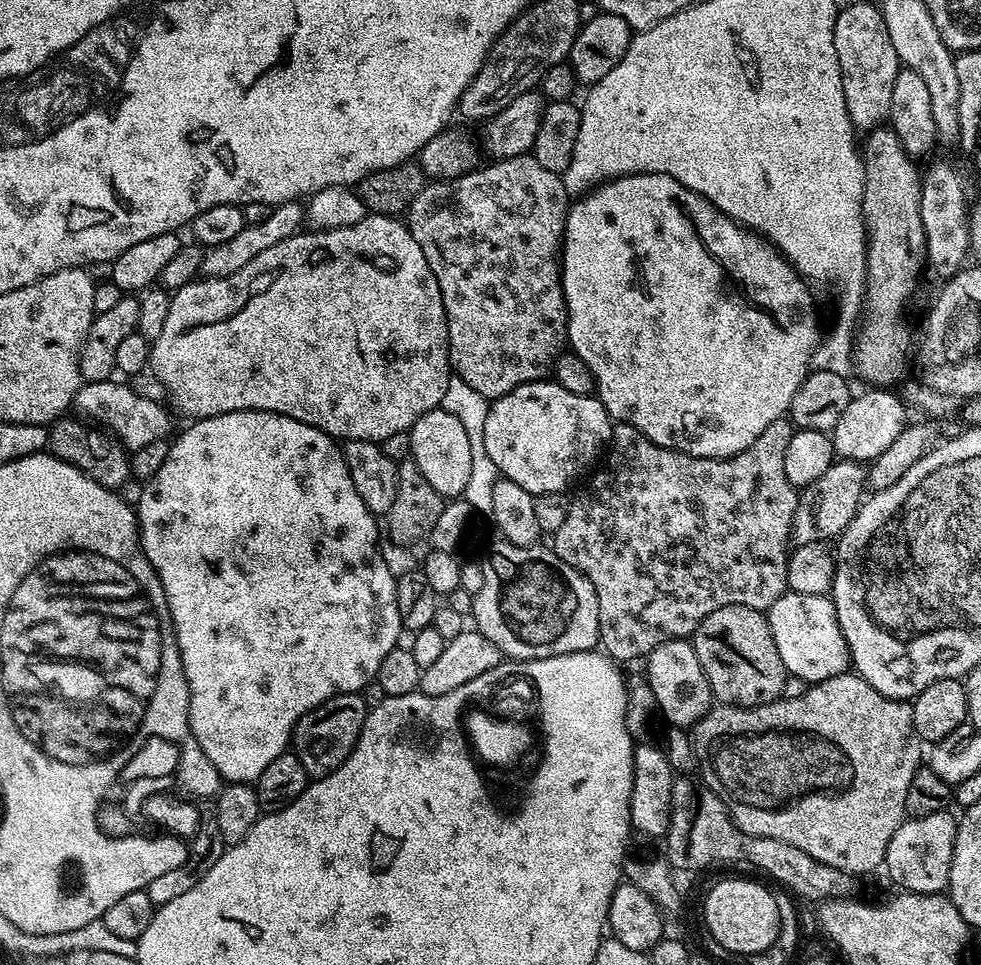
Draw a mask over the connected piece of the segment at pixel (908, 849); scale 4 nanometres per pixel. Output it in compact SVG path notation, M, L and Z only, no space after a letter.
M945 810L906 818L900 823L898 830L894 830L894 838L890 838L883 867L888 868L888 876L897 884L897 889L937 894L947 889L958 823L957 817L952 817L950 813L951 811Z

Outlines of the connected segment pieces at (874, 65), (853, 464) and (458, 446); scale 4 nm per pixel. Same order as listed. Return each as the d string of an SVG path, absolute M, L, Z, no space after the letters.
M848 4L839 9L834 26L834 50L838 50L838 66L842 70L842 86L846 94L848 113L852 126L857 130L875 130L888 120L890 102L894 94L894 78L898 78L902 67L894 42L890 42L888 23L884 21L883 11L872 4Z
M837 459L828 467L826 474L818 478L811 486L803 489L800 505L792 519L792 540L796 544L810 542L828 542L839 537L856 517L866 496L866 468L861 461Z
M435 408L418 422L414 422L408 432L412 451L410 459L416 463L418 470L422 470L426 482L438 490L438 494L445 498L463 497L466 490L466 482L470 482L470 437L462 427L462 422L454 418L454 414L447 412L445 408Z

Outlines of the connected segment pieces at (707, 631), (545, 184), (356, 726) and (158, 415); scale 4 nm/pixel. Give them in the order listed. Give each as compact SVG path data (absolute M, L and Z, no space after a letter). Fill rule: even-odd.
M737 604L722 606L722 610L714 610L714 614L710 614L696 627L690 639L698 654L698 662L702 662L702 670L712 687L712 695L720 704L739 704L753 708L783 697L786 675L784 663L778 654L778 646L774 646L774 634L770 634L768 617L761 609Z
M571 99L545 103L542 122L538 126L538 138L534 138L531 154L496 160L492 166L479 167L466 175L459 176L457 180L425 183L422 194L414 198L414 202L406 213L406 223L410 234L414 242L422 246L422 254L426 254L426 262L434 278L438 278L438 290L442 290L442 302L448 319L448 361L452 363L453 373L458 378L462 378L466 386L478 390L478 394L485 396L489 402L510 394L510 390L518 386L545 379L553 371L557 357L565 351L568 343L568 311L564 305L564 287L560 281L560 261L552 255L552 236L532 236L532 252L504 252L504 248L492 248L492 244L488 244L488 228L492 228L492 232L508 232L508 240L512 240L512 244L520 240L520 236L512 236L512 232L556 232L556 240L563 240L565 218L570 207L570 194L565 190L564 180L560 174L566 171L574 158L574 142L578 142L578 130L580 129L580 108L573 104ZM468 184L472 184L472 220L484 220L484 236L476 236L476 244L468 240Z
M351 692L330 698L310 710L297 722L294 729L294 751L302 762L309 778L329 776L356 749L360 731L370 709L364 704L363 695Z
M115 379L93 384L81 383L76 395L75 411L80 411L81 413L77 413L81 417L87 418L111 432L129 453L142 450L142 446L147 446L150 442L165 439L169 435L167 432L172 428L172 420L168 417L169 409L163 403L142 398L127 383L116 383Z

